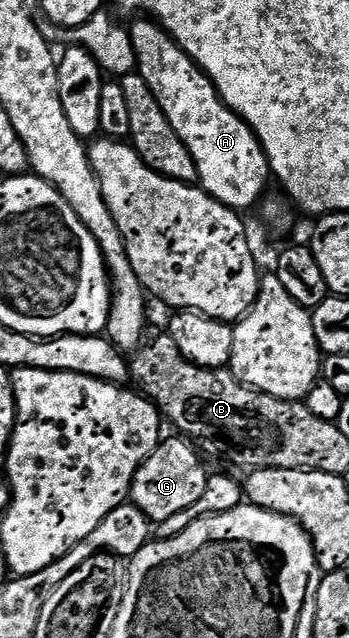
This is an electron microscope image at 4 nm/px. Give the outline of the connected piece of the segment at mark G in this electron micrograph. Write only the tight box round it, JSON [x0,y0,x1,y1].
[129,438,209,525]

